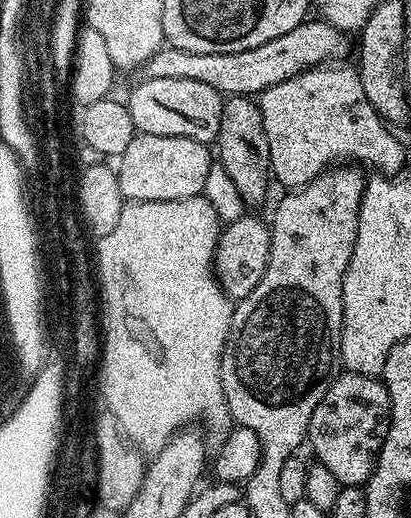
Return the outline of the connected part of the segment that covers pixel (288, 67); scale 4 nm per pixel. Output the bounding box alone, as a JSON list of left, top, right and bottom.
[140,21,352,97]

